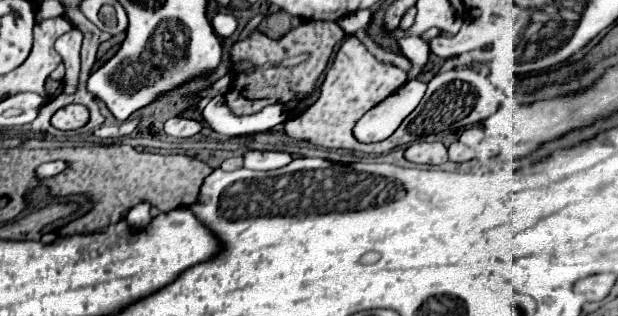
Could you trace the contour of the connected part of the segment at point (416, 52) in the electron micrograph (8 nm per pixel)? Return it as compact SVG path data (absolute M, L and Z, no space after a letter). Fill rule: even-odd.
M402 37L396 41L400 53L410 61L410 69L408 69L408 79L414 79L422 67L426 65L426 59L430 55L430 49L424 41L420 41L418 37Z

